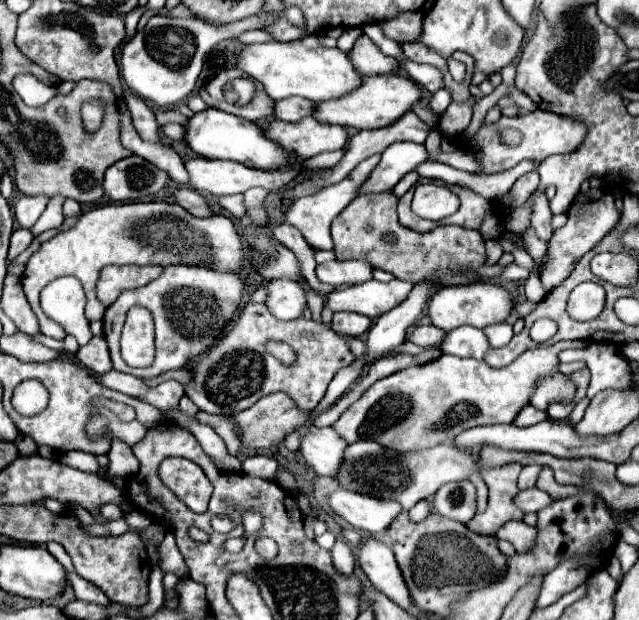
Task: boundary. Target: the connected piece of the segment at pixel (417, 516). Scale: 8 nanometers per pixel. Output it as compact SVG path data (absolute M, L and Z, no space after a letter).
M422 500L422 502L418 502L412 510L408 512L410 514L410 520L414 520L414 522L422 522L431 512L431 507L426 500Z

